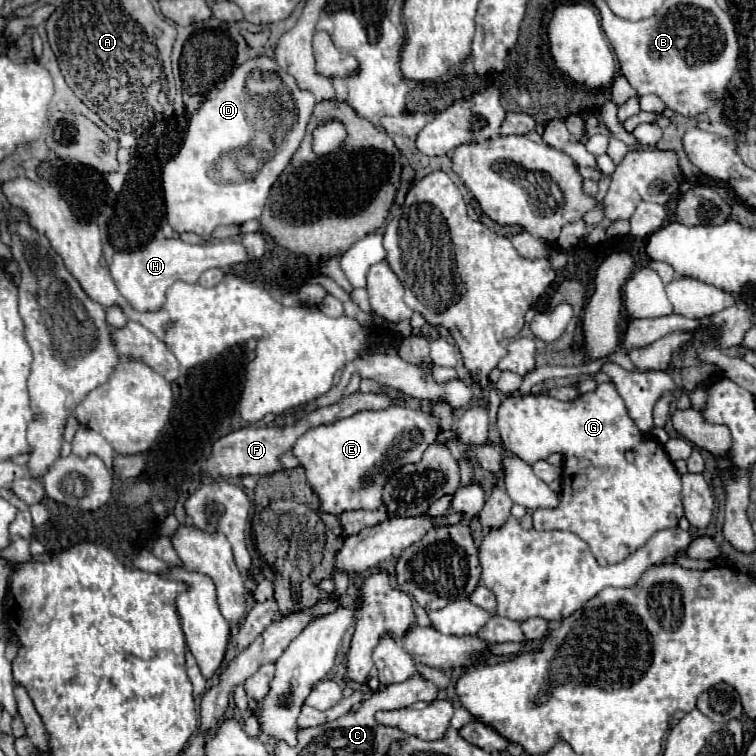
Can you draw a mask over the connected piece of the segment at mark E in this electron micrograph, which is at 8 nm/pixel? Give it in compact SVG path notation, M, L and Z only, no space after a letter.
M405 406L361 410L349 418L309 428L291 448L307 472L307 482L319 496L319 512L341 516L349 510L383 508L383 486L389 476L409 462L419 462L429 444L437 440L439 422L433 414Z

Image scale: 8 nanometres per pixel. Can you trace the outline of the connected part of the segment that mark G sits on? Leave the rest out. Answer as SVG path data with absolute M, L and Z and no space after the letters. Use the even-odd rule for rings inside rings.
M599 384L595 392L583 394L573 402L559 402L547 394L505 396L499 406L497 426L501 440L509 452L521 460L533 464L555 452L565 456L565 474L561 476L561 500L557 508L535 510L533 524L537 530L567 530L587 542L591 554L601 566L617 564L625 560L635 548L641 548L661 528L675 528L683 516L681 500L681 476L665 454L663 446L635 428L635 422L627 416L627 408L613 384ZM633 450L635 460L627 462L625 452Z

